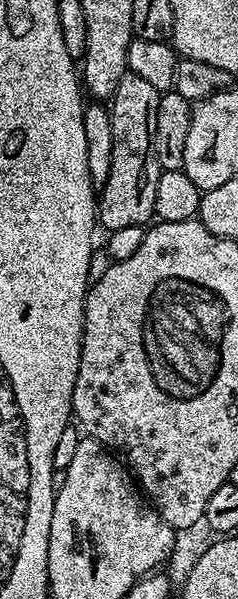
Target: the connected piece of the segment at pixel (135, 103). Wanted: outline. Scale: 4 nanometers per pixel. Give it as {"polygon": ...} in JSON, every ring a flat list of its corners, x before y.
{"polygon":[[126,73,119,81,119,89,115,89,113,98,108,104,111,117,111,173,107,181,99,188,97,201,97,217,100,226,105,226,106,232,127,229,128,227,145,227,154,218,155,185,159,185,162,169,155,157,153,138,155,137,155,112,159,109,162,92,156,91,143,77,135,77]]}

